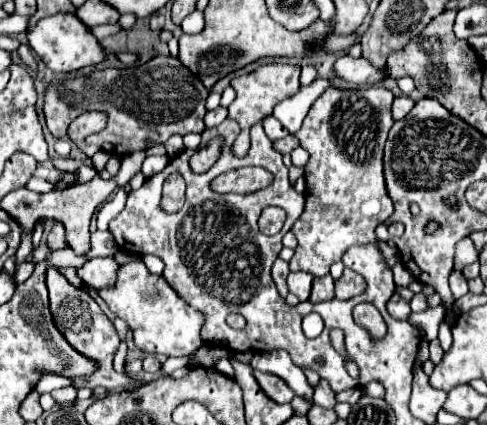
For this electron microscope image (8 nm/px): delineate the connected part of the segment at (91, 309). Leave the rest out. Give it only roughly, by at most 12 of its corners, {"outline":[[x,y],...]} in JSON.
{"outline":[[49,269],[55,327],[83,357],[91,375],[69,377],[75,389],[103,385],[127,391],[113,371],[119,347],[113,323],[95,299]]}

